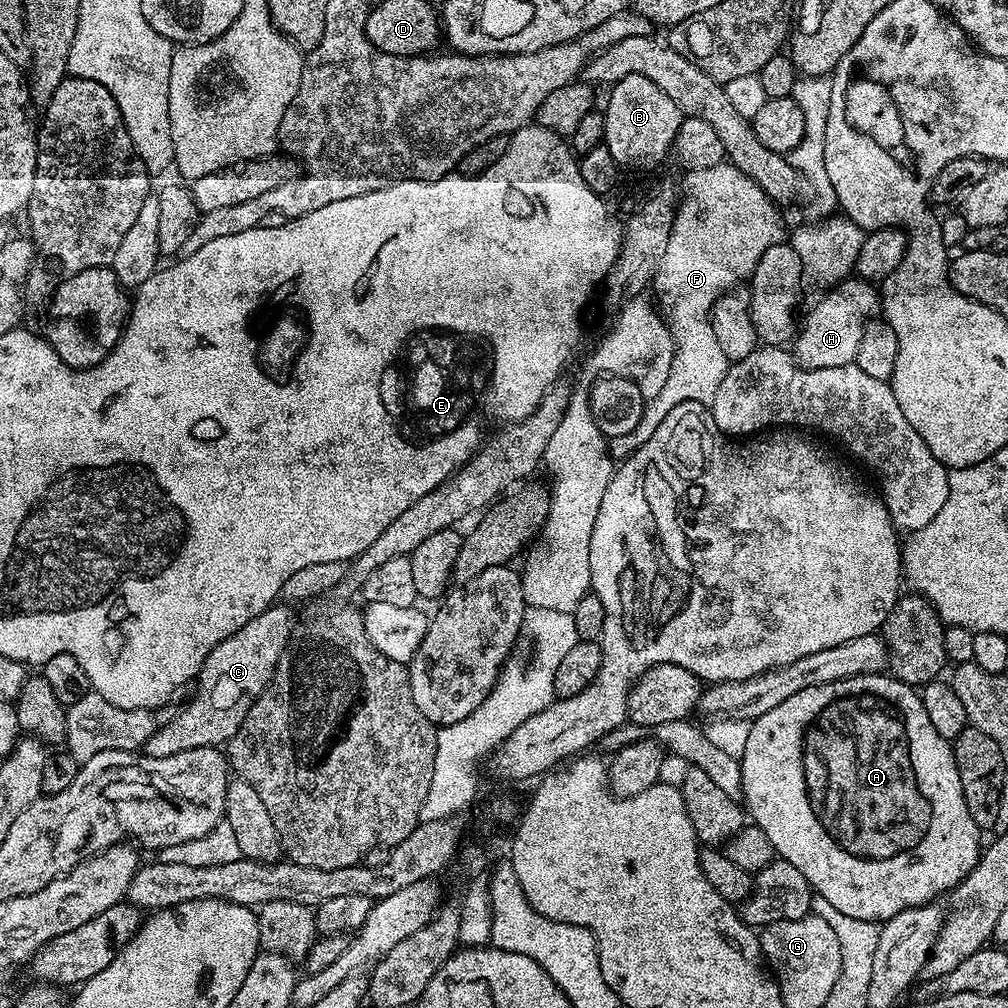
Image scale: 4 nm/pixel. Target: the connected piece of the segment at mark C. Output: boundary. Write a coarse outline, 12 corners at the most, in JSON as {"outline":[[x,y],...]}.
{"outline":[[273,606],[210,650],[143,755],[224,746],[294,635]]}

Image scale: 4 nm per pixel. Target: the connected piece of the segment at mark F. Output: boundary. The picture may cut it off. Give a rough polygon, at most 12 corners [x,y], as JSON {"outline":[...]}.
{"outline":[[725,162],[687,173],[651,287],[674,354],[616,462],[730,363],[714,302],[775,244],[781,209]]}

